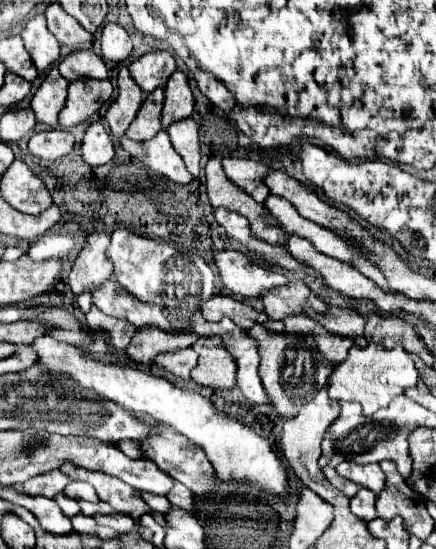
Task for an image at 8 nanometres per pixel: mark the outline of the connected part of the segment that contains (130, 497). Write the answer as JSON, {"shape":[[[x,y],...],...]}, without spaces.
{"shape":[[[63,464],[61,470],[65,472],[65,476],[69,476],[71,480],[83,480],[89,482],[95,490],[97,496],[105,502],[109,502],[117,512],[123,514],[131,514],[133,518],[139,518],[141,514],[151,512],[151,508],[139,498],[137,490],[133,490],[131,486],[123,484],[121,480],[107,476],[103,472],[89,472],[83,468],[77,468],[73,464]]]}

